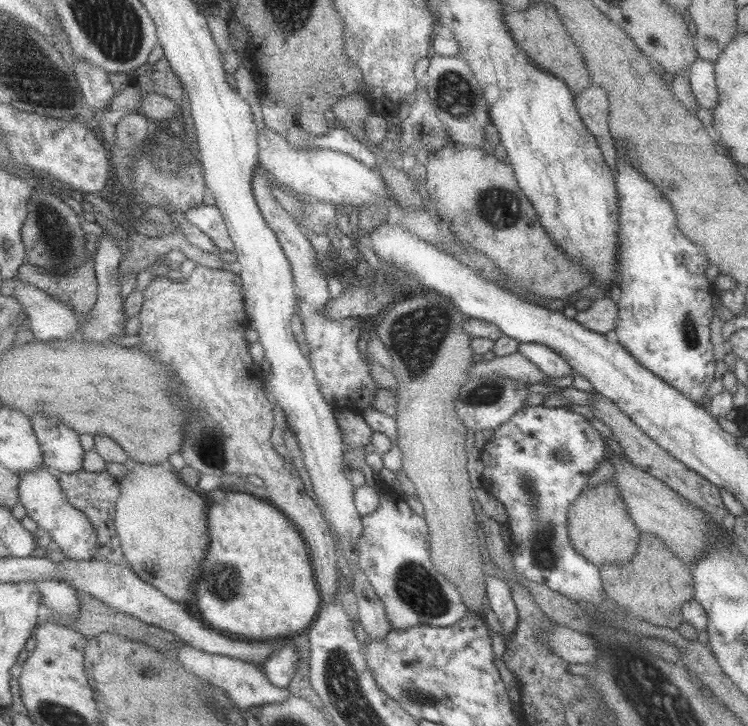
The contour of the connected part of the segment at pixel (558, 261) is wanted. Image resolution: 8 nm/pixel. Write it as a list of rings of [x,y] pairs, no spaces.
[[[451,141],[442,150],[430,154],[425,190],[440,212],[441,218],[449,224],[449,230],[452,230],[462,243],[468,244],[468,247],[476,246],[480,254],[488,254],[488,259],[492,260],[504,275],[508,275],[514,285],[529,293],[555,298],[557,301],[575,298],[579,291],[588,288],[593,282],[592,273],[586,267],[578,265],[578,262],[568,259],[568,254],[552,243],[541,220],[538,220],[538,214],[534,212],[532,204],[516,182],[512,165],[504,164],[483,148],[468,147]]]

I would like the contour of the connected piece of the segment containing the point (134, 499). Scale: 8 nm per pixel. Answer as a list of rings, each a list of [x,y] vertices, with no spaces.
[[[132,460],[129,463],[130,469],[129,474],[122,478],[123,480],[123,493],[118,503],[118,514],[117,514],[117,527],[119,528],[120,537],[123,539],[123,549],[125,550],[127,560],[131,567],[146,581],[154,586],[157,586],[162,592],[165,592],[172,600],[180,601],[190,600],[194,594],[196,594],[196,586],[198,584],[198,576],[202,574],[202,566],[204,566],[204,560],[208,556],[208,548],[210,548],[211,538],[211,522],[209,519],[210,508],[208,507],[208,500],[204,498],[204,493],[201,490],[192,488],[185,480],[181,477],[181,473],[174,468],[171,464],[148,464],[139,462],[138,460]]]

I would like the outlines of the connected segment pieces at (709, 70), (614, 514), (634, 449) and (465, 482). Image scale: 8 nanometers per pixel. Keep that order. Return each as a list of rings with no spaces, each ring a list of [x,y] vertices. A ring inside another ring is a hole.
[[[696,59],[689,68],[691,93],[701,108],[713,109],[717,105],[719,92],[716,88],[715,66],[704,59]]]
[[[612,479],[580,493],[568,509],[567,519],[569,539],[574,550],[597,567],[624,564],[636,554],[640,529],[634,525]]]
[[[597,393],[592,397],[589,406],[598,420],[602,420],[612,430],[612,436],[622,445],[623,453],[634,466],[640,467],[652,476],[659,478],[672,490],[686,497],[693,505],[702,508],[708,514],[712,514],[714,518],[718,518],[718,521],[722,521],[729,513],[723,503],[719,487],[694,472],[694,470],[690,470],[682,461],[674,458],[667,450],[654,442],[643,430],[640,430],[639,426],[636,426],[636,423],[627,414],[624,414],[623,410],[618,408],[613,400]]]
[[[423,291],[420,294],[414,294],[401,303],[398,303],[395,307],[388,311],[387,316],[379,325],[375,331],[375,335],[379,336],[385,345],[392,351],[393,357],[395,358],[396,367],[394,374],[399,381],[399,394],[400,394],[400,405],[399,415],[396,419],[398,422],[398,444],[404,452],[404,469],[409,474],[409,477],[413,480],[416,485],[417,491],[419,492],[420,500],[423,502],[426,508],[426,517],[431,527],[431,539],[433,542],[433,561],[435,562],[436,568],[444,574],[444,576],[454,585],[460,593],[463,603],[466,605],[468,610],[466,611],[465,617],[476,617],[484,616],[484,573],[482,572],[482,564],[484,560],[478,558],[480,556],[480,540],[476,536],[476,528],[478,528],[478,520],[476,520],[476,512],[474,512],[474,504],[472,504],[472,498],[470,498],[470,478],[468,478],[468,472],[466,472],[466,429],[463,422],[459,420],[458,414],[455,414],[455,398],[460,396],[460,390],[467,385],[468,379],[467,370],[470,369],[472,364],[472,354],[474,349],[471,346],[471,340],[473,336],[468,334],[464,330],[464,322],[468,322],[468,316],[464,315],[456,304],[445,298],[443,294],[436,291]]]

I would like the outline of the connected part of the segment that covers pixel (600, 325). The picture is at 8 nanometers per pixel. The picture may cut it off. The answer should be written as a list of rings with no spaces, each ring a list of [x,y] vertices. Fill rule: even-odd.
[[[606,296],[594,299],[594,302],[584,312],[578,312],[573,320],[588,330],[596,331],[600,334],[607,334],[614,329],[614,321],[619,315],[618,304]]]

